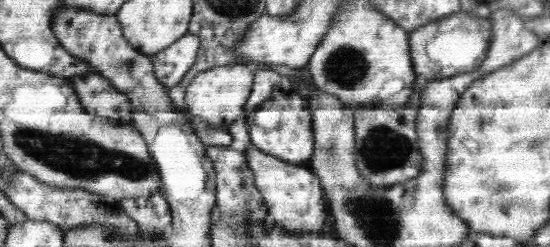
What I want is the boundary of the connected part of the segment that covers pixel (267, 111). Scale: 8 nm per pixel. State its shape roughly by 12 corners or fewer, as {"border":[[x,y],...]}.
{"border":[[293,93],[246,115],[251,143],[296,165],[313,155],[305,97]]}

